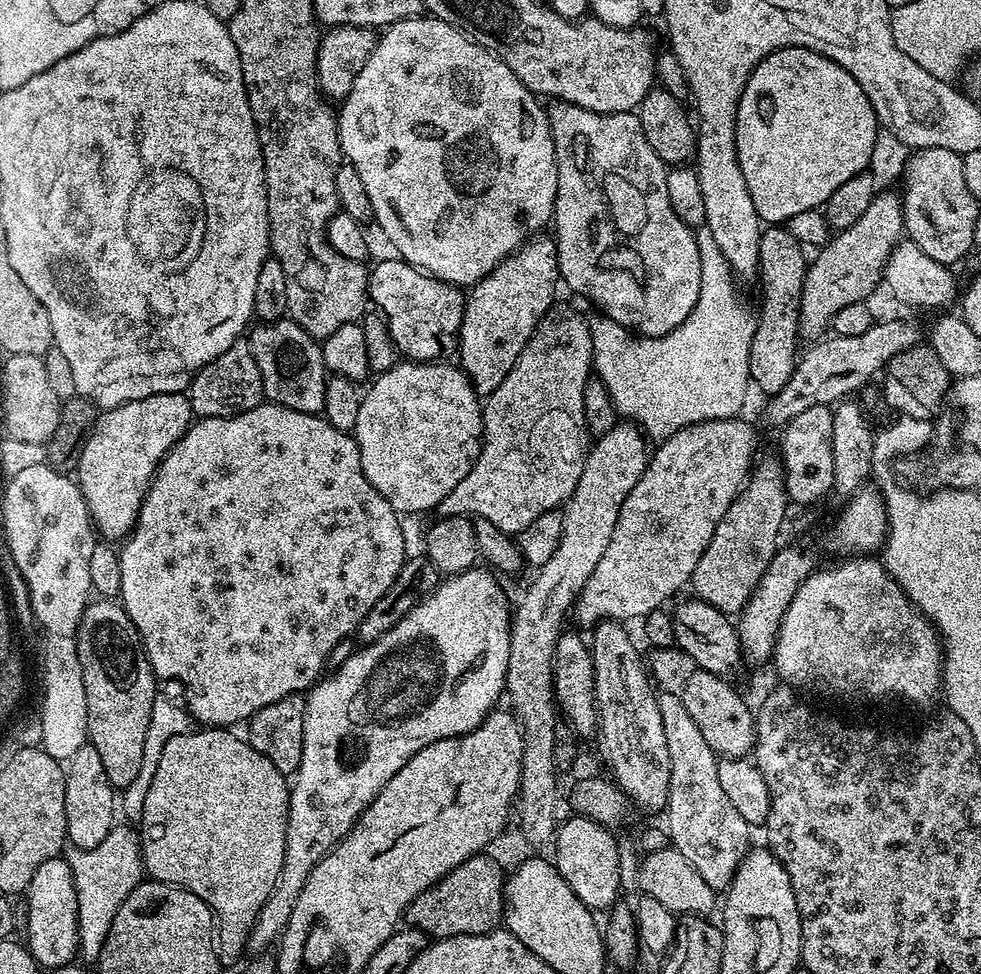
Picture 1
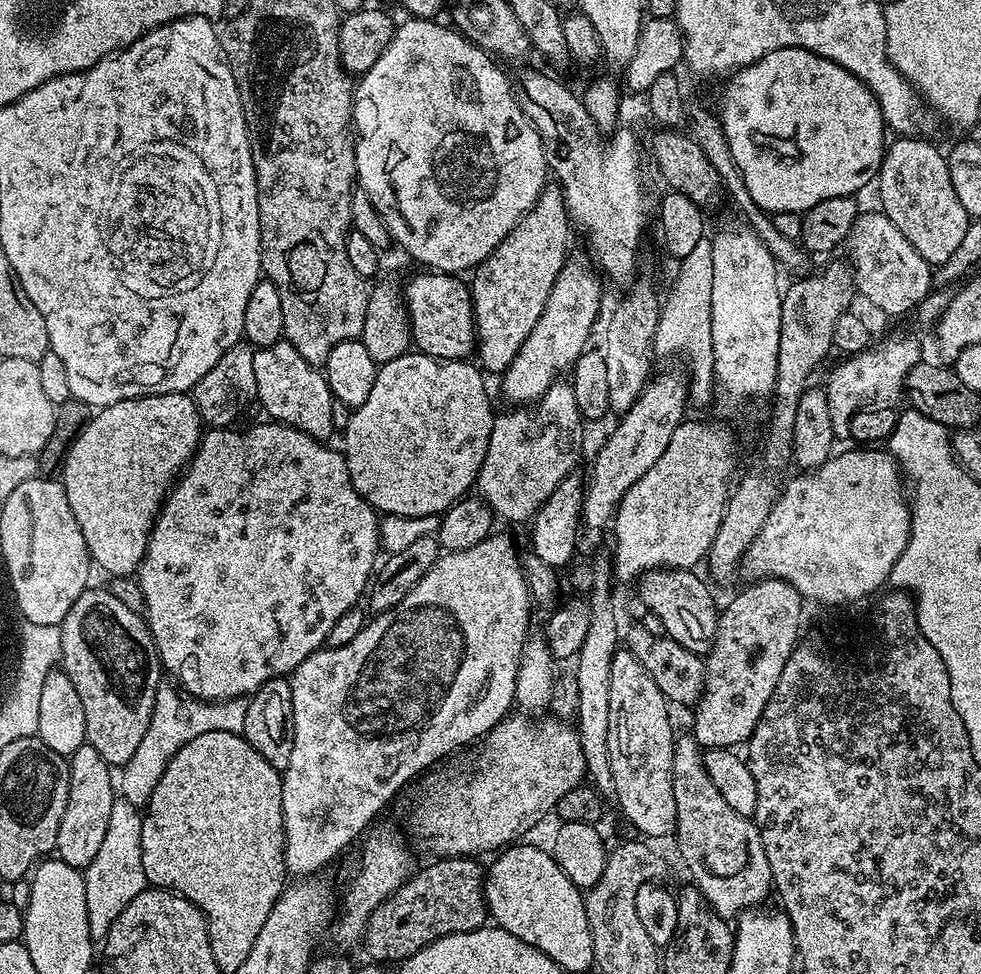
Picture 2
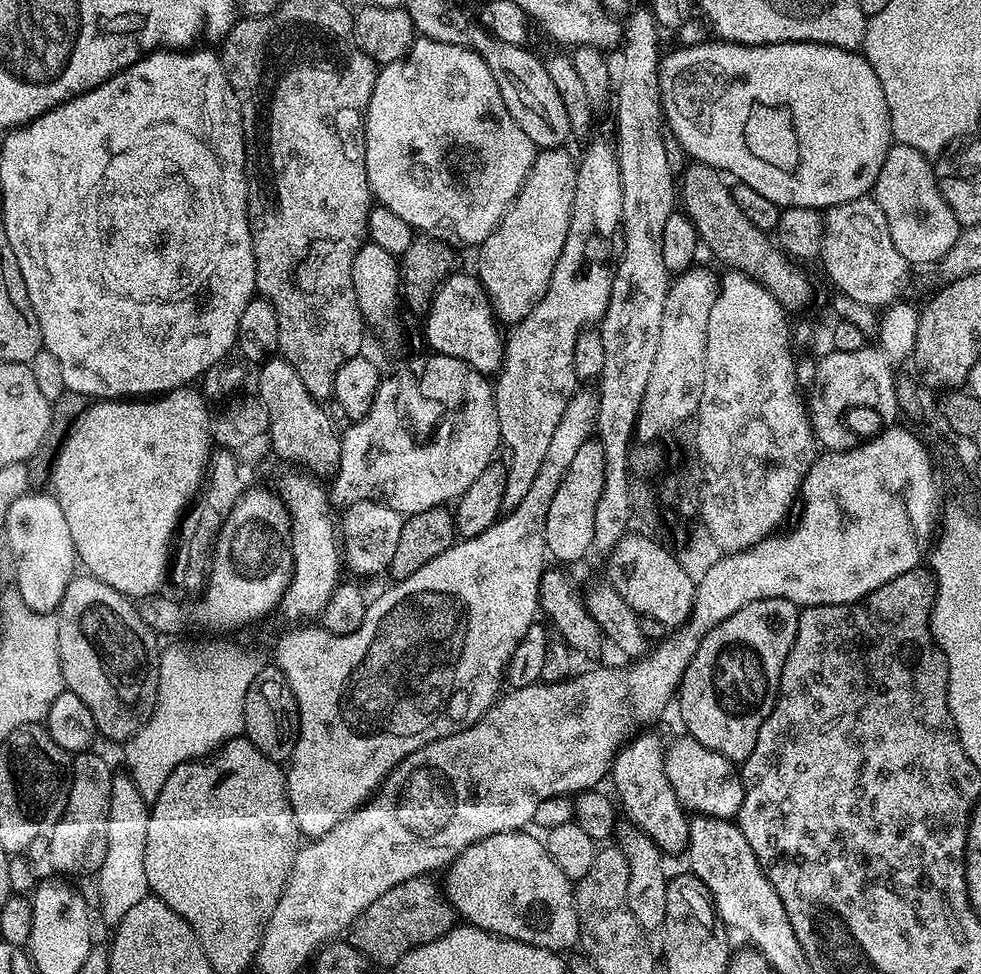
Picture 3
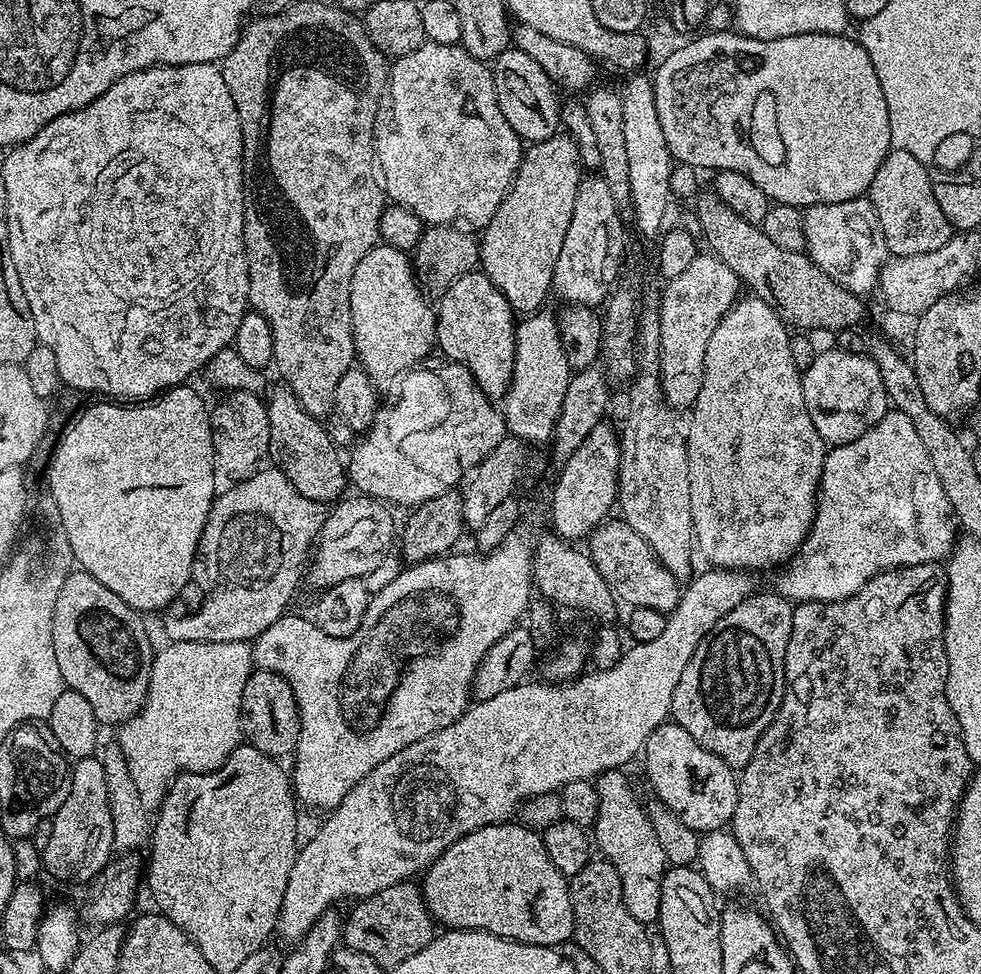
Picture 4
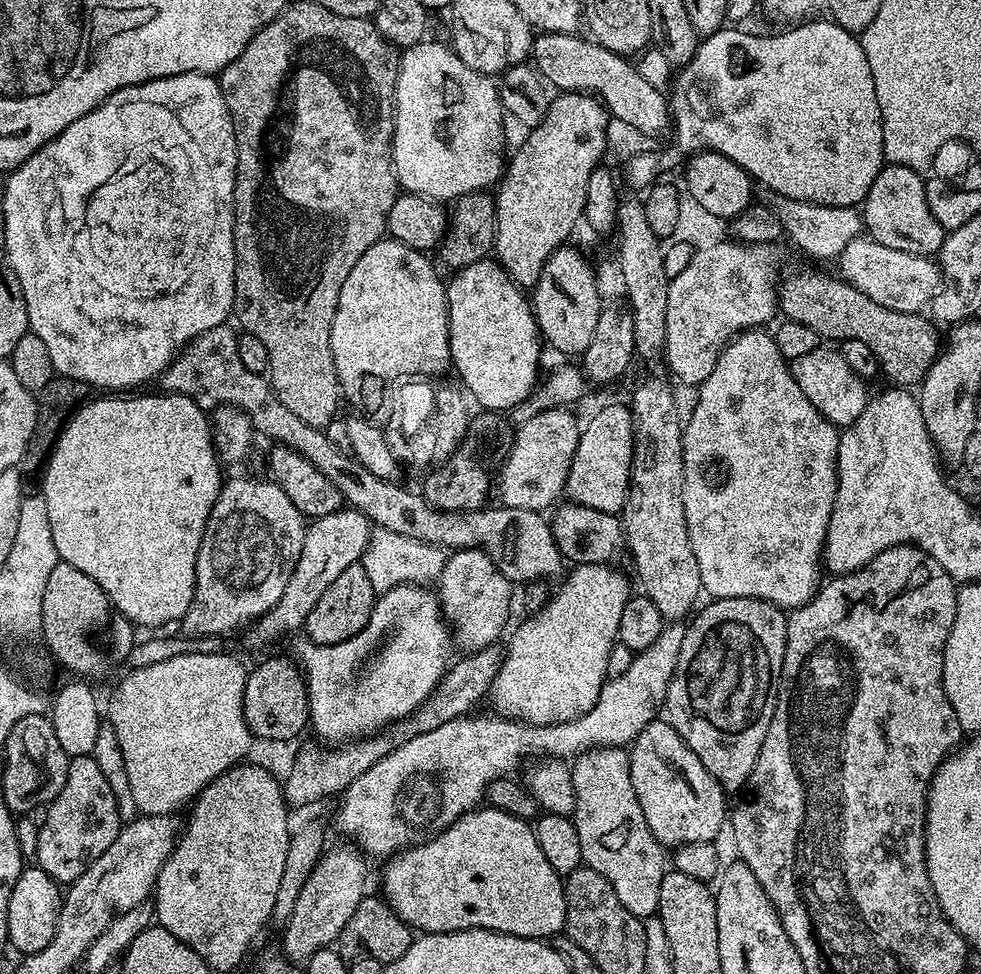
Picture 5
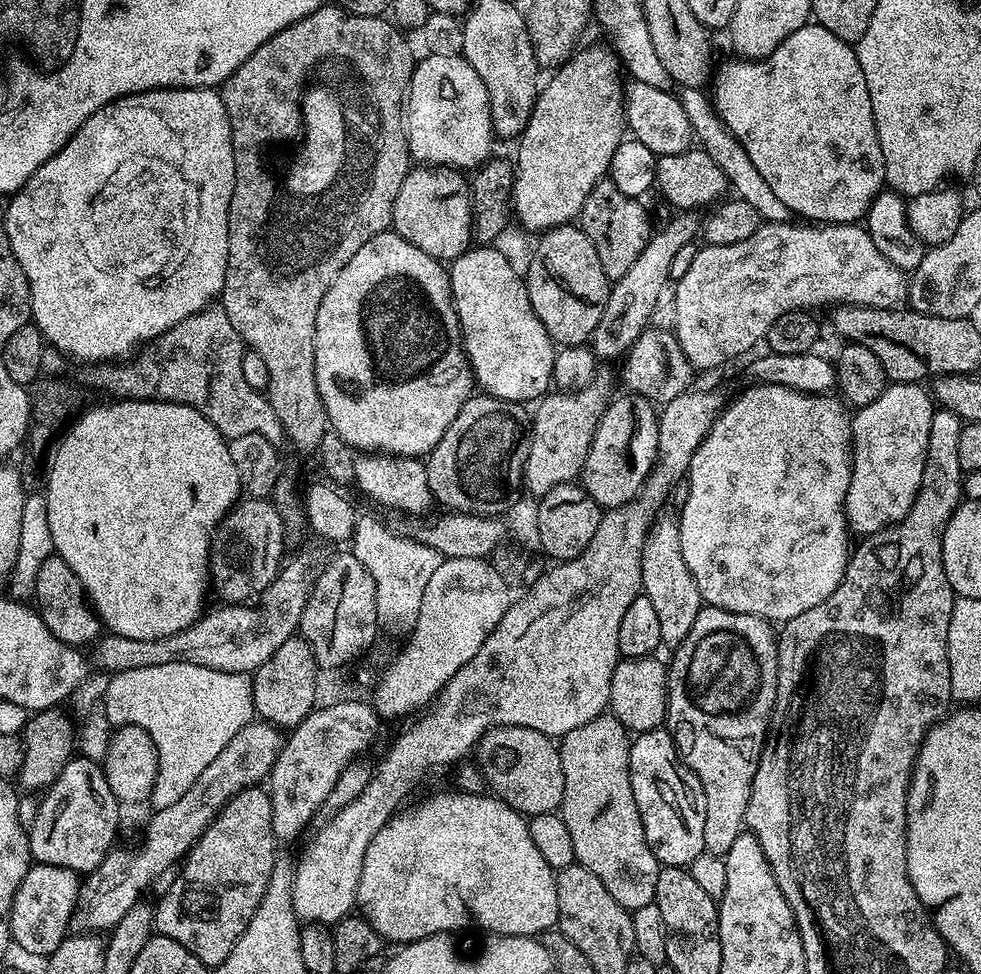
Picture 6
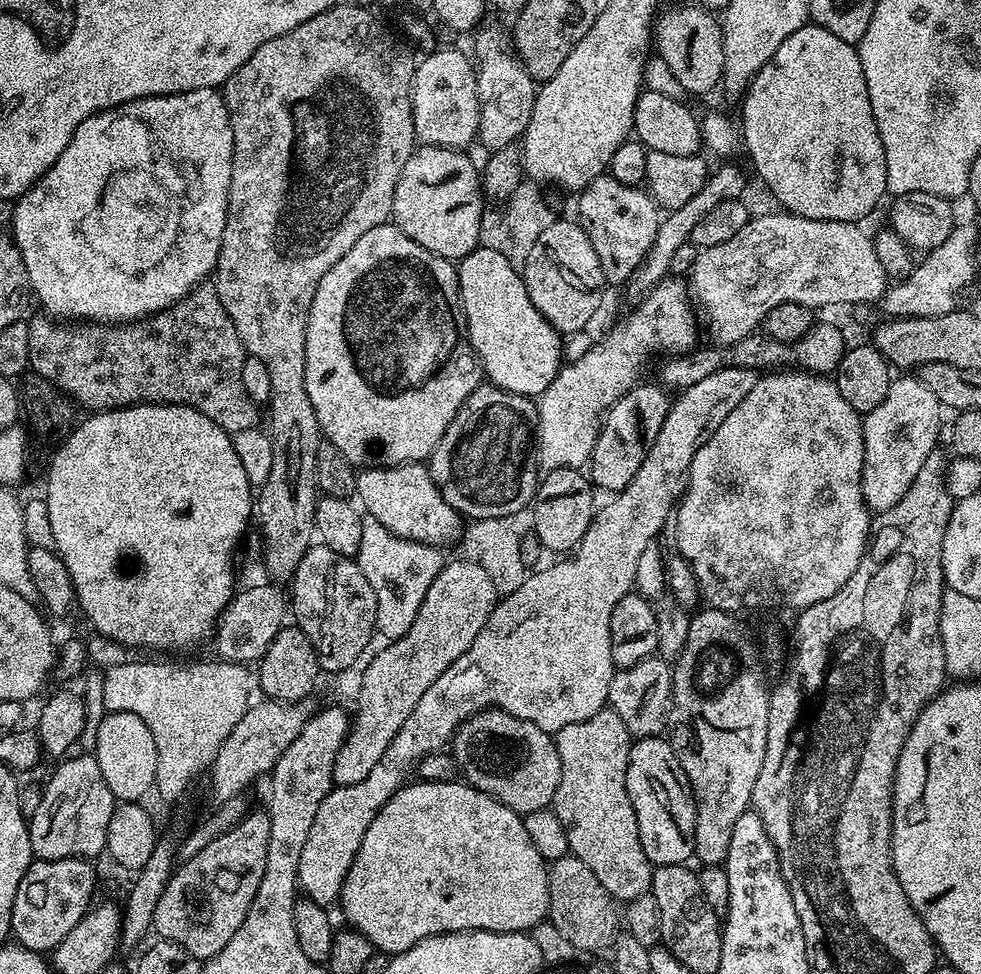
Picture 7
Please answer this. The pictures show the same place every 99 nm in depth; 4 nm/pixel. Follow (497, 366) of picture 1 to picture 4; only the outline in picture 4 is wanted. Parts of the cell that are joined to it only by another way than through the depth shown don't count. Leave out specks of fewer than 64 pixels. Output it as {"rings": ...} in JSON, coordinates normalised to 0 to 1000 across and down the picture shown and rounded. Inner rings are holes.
{"rings":[[[568,138],[547,144],[537,149],[530,164],[530,174],[518,193],[516,203],[508,211],[504,224],[492,231],[493,242],[489,247],[489,275],[499,285],[499,290],[520,310],[523,321],[542,322],[556,315],[555,307],[563,300],[565,273],[569,269],[569,260],[581,233],[581,220],[585,220],[585,203],[593,184],[593,169],[587,147],[579,138]]]}

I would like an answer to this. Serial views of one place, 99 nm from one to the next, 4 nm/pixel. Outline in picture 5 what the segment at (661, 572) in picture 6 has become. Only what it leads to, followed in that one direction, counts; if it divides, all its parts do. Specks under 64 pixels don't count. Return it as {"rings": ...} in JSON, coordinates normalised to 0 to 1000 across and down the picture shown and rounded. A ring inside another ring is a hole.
{"rings":[[[665,386],[662,390],[654,391],[645,400],[642,418],[646,437],[643,495],[640,497],[636,521],[632,525],[638,561],[641,569],[644,569],[655,609],[667,618],[679,639],[693,639],[704,631],[708,625],[707,620],[717,607],[712,577],[708,576],[707,567],[703,563],[698,520],[695,514],[695,499],[698,498],[695,425],[693,427],[680,392],[673,386]]]}

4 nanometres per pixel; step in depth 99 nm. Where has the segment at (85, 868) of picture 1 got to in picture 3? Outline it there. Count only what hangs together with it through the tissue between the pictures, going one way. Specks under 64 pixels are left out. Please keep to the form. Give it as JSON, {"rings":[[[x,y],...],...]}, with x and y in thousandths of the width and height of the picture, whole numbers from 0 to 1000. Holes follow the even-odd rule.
{"rings":[[[118,795],[112,807],[112,836],[108,844],[108,881],[100,896],[102,902],[102,940],[117,951],[128,943],[130,935],[145,922],[153,919],[149,906],[149,848],[151,847],[152,822],[141,815],[134,797]]]}

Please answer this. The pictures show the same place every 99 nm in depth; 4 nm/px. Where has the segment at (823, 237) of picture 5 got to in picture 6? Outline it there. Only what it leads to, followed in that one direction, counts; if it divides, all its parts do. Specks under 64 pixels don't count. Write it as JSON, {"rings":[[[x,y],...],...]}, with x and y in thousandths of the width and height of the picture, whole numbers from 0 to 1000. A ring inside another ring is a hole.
{"rings":[[[699,90],[692,95],[692,101],[699,113],[699,121],[703,121],[708,147],[720,158],[724,158],[724,162],[728,162],[728,166],[742,185],[742,192],[748,198],[749,204],[765,207],[765,211],[769,211],[769,216],[773,216],[776,227],[784,230],[804,229],[809,220],[801,211],[801,207],[795,206],[793,199],[789,199],[789,195],[785,195],[781,183],[777,183],[777,179],[773,179],[773,174],[770,172],[769,166],[765,166],[765,158],[760,158],[756,146],[752,146],[752,142],[748,142],[748,138],[730,116],[730,110],[726,106],[723,95],[713,90]]]}

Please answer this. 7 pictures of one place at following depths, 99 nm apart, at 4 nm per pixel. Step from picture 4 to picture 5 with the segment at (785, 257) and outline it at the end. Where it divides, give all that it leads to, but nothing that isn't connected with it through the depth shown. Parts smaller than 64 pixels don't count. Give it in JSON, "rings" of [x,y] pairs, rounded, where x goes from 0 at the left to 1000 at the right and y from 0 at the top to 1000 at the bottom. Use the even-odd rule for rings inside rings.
{"rings":[[[807,279],[800,287],[798,284],[793,292],[794,323],[800,330],[817,332],[818,335],[825,336],[840,351],[862,349],[879,351],[891,362],[891,368],[897,373],[897,382],[905,385],[909,389],[910,395],[937,395],[958,363],[960,345],[959,342],[958,345],[954,342],[955,334],[945,323],[938,320],[903,318],[903,314],[895,314],[895,310],[891,310],[891,306],[883,306],[883,302],[879,302],[879,298],[866,294],[863,287],[849,283],[843,283],[840,279]]]}

